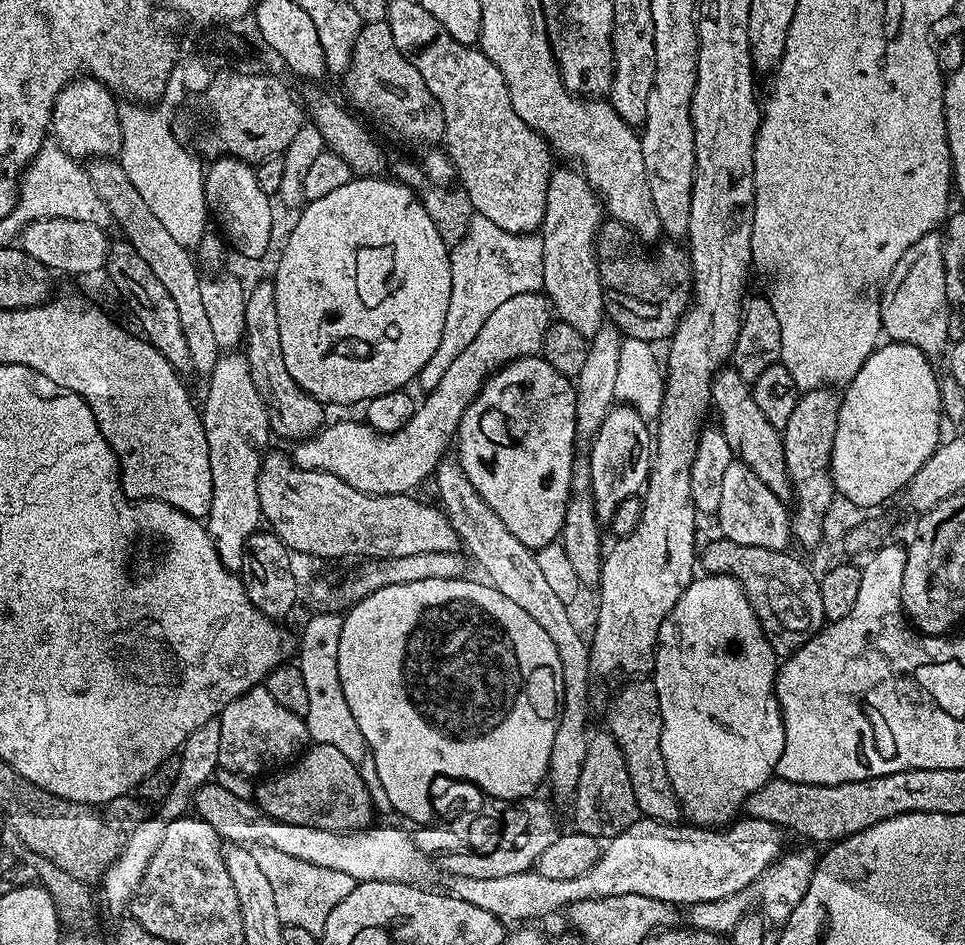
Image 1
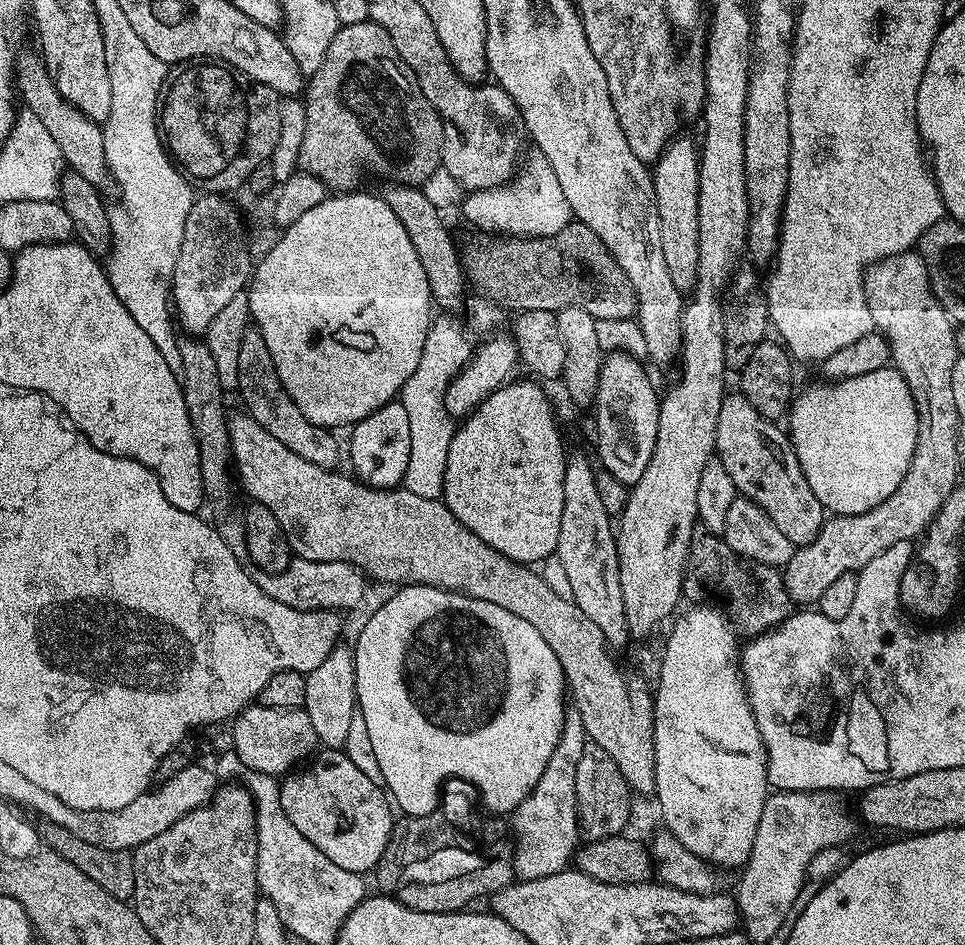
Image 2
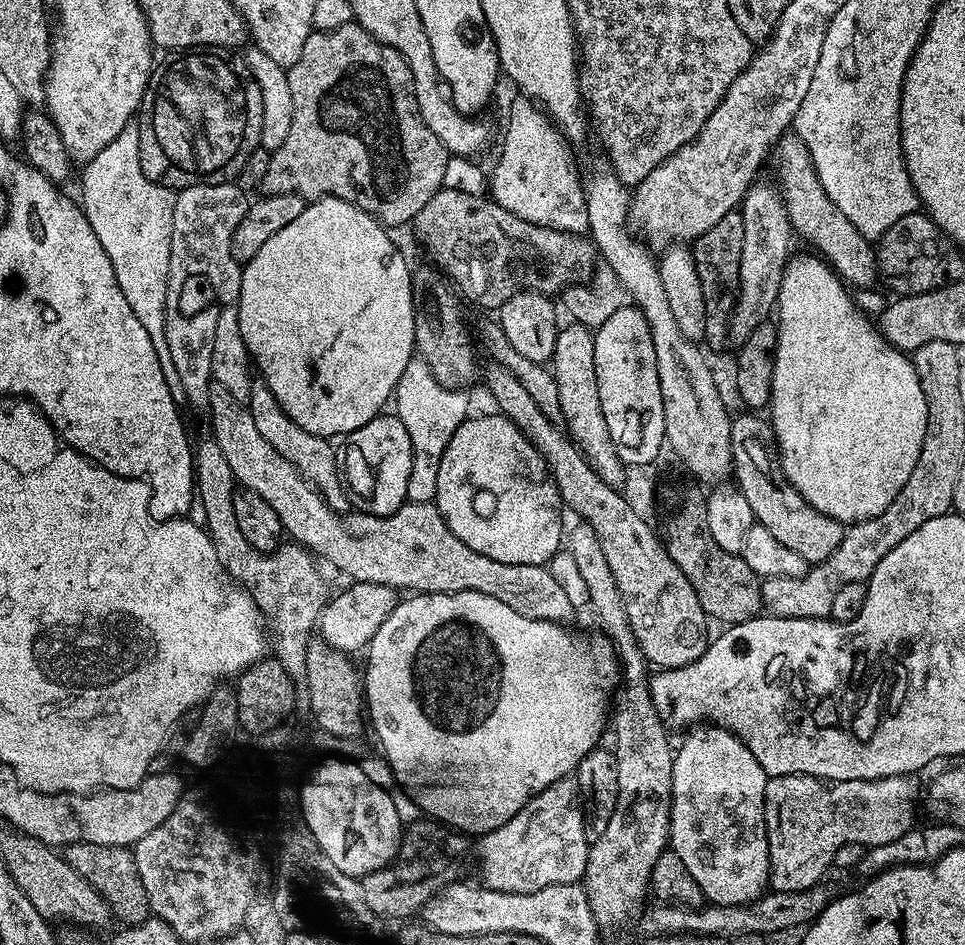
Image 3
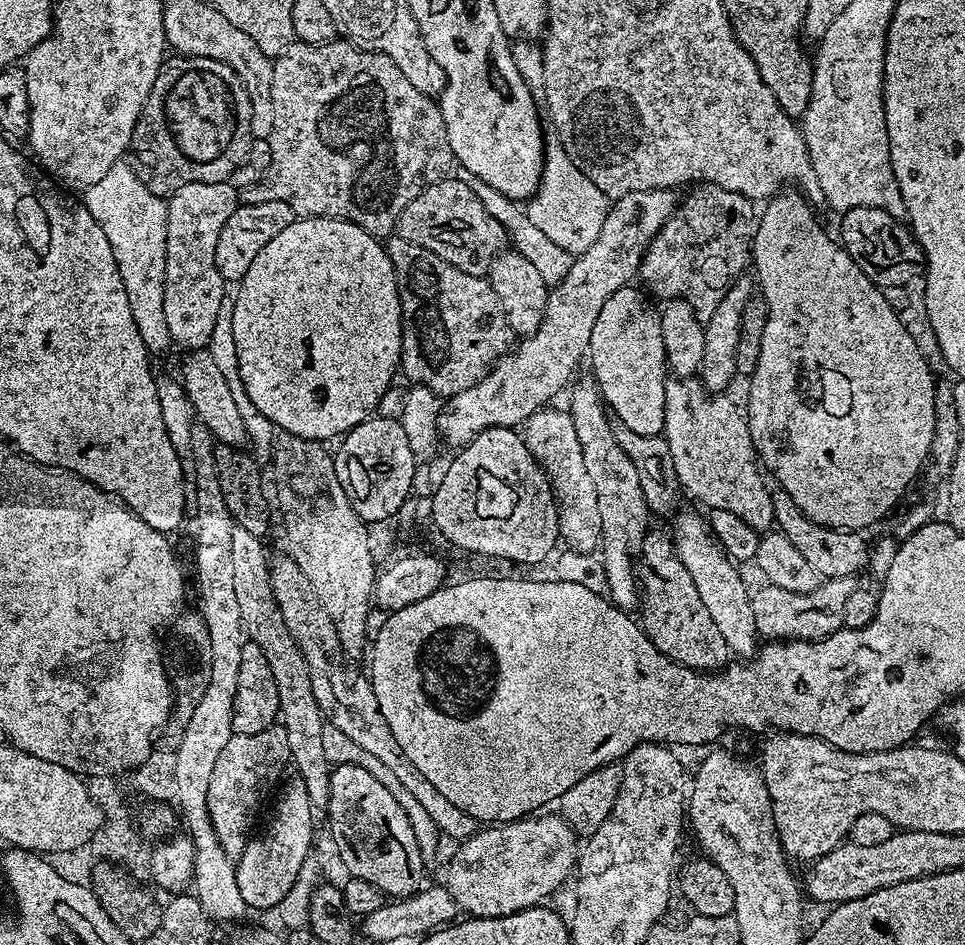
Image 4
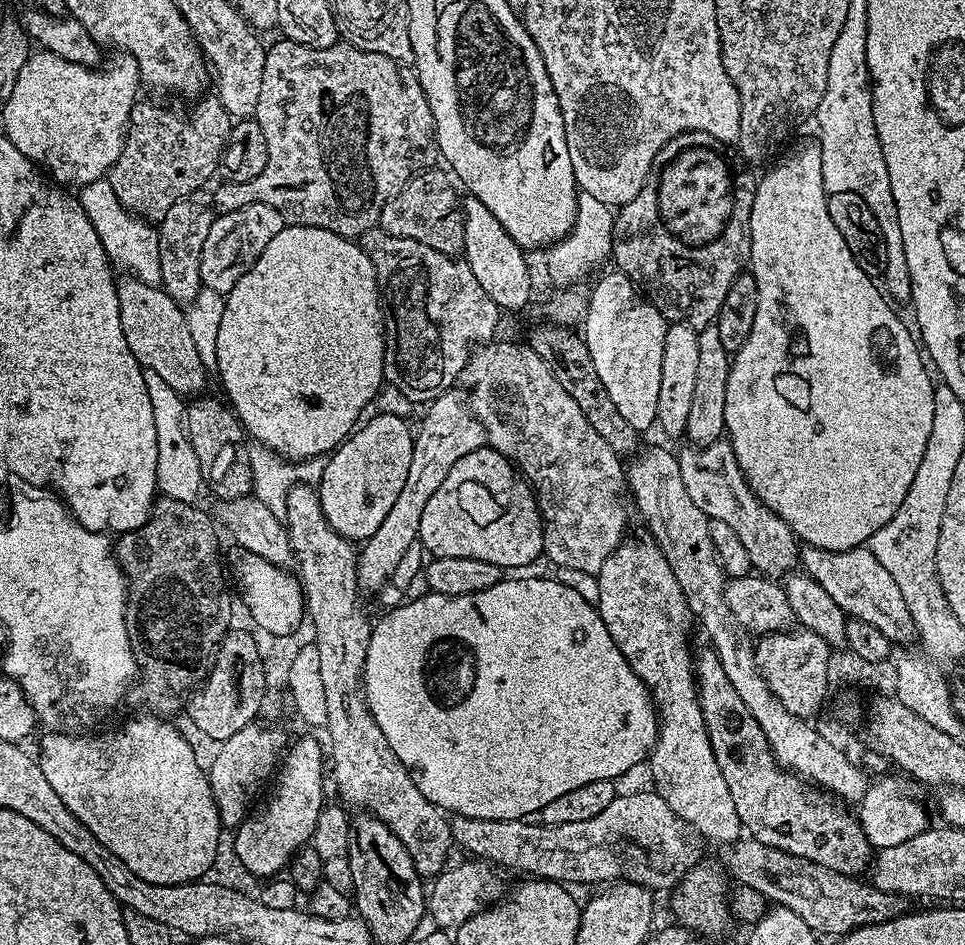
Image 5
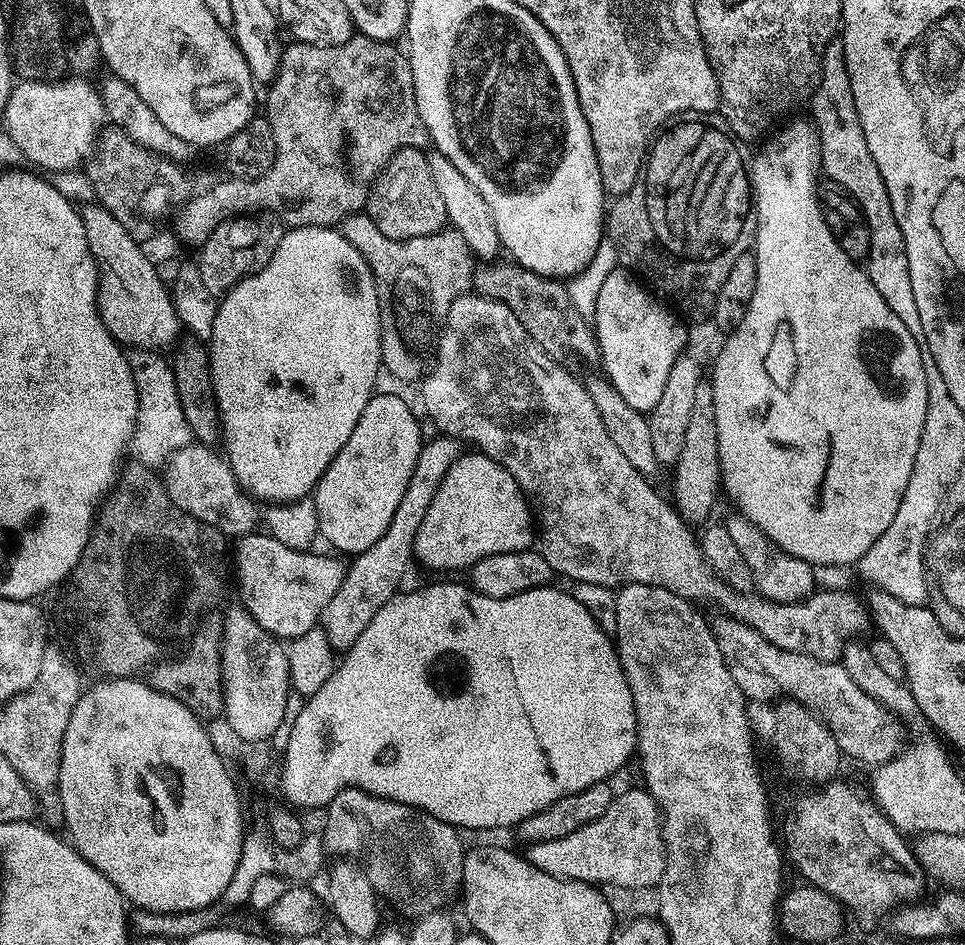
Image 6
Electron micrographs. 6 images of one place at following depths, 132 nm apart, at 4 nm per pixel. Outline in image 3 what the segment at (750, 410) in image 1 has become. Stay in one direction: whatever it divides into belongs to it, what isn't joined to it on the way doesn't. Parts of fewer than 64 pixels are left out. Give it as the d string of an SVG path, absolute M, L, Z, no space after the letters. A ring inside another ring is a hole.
M760 414L744 415L748 416L737 415L733 419L730 430L735 487L740 489L746 502L750 502L755 523L766 526L782 546L794 550L794 554L801 556L809 566L820 564L838 550L846 531L845 525L814 510L814 506L794 490L774 455L776 435L772 433L771 423L765 417L763 420Z

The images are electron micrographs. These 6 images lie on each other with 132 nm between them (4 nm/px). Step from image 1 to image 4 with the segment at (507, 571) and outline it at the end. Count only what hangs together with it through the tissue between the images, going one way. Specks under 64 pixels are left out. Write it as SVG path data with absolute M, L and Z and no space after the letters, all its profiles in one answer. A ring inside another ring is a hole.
M533 814L523 820L511 820L508 824L502 824L499 826L488 826L483 830L478 830L471 839L463 841L459 845L460 848L452 856L452 861L448 864L448 881L446 881L446 887L450 895L454 898L457 909L461 913L469 912L469 917L479 918L480 920L497 920L500 916L509 916L515 912L521 912L527 908L534 908L545 903L544 900L547 896L552 896L560 887L564 884L564 879L573 875L574 869L578 864L578 837L572 828L565 823L564 819L558 814L552 814L552 816L544 816L545 814Z

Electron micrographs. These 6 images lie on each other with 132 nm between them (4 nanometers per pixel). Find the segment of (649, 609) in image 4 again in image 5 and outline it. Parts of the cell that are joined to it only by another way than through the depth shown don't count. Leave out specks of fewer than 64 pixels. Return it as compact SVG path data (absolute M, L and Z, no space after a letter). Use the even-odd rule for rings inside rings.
M705 646L695 649L694 675L710 746L714 750L714 756L718 758L718 770L722 770L722 778L726 778L726 786L730 786L730 798L734 798L734 810L738 810L741 829L751 839L809 860L818 866L826 866L826 870L834 870L838 874L854 877L867 873L874 859L874 849L866 838L859 819L853 813L851 816L844 809L847 807L843 803L833 802L831 799L823 800L822 797L815 796L820 794L813 791L811 787L805 786L793 773L777 764L766 742L766 734L762 734L762 726L758 726L754 714L750 714L750 710L746 707L746 702L742 702L738 690L734 690L730 678L726 678L726 670L722 670L722 662L715 648Z

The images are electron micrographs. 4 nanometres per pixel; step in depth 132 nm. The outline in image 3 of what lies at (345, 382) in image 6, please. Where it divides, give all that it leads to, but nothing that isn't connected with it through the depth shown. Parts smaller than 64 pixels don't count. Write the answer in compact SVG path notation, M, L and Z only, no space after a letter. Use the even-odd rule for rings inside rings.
M326 196L322 200L313 200L290 222L290 226L282 226L274 238L263 244L262 250L254 254L243 265L241 274L241 290L238 303L235 305L238 314L238 330L242 330L242 342L246 342L251 363L258 373L259 379L278 398L278 406L302 430L310 430L310 434L333 438L343 437L349 432L366 426L375 416L385 411L384 403L393 399L398 382L402 378L402 370L406 370L406 362L414 358L416 352L416 307L412 297L412 268L404 261L402 253L396 249L391 240L389 229L378 223L366 210L357 204L339 200L333 196Z

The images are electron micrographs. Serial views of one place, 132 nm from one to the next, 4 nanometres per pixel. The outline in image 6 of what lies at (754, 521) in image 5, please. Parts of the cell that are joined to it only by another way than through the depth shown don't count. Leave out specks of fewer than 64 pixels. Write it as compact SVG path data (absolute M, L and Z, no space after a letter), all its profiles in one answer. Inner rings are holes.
M732 514L729 520L723 521L723 526L734 541L734 546L738 546L740 563L744 565L747 579L752 579L751 587L759 595L783 604L793 604L796 600L803 600L804 597L812 595L817 587L816 576L812 573L815 572L813 565L807 564L802 558L794 558L783 552L744 516Z

